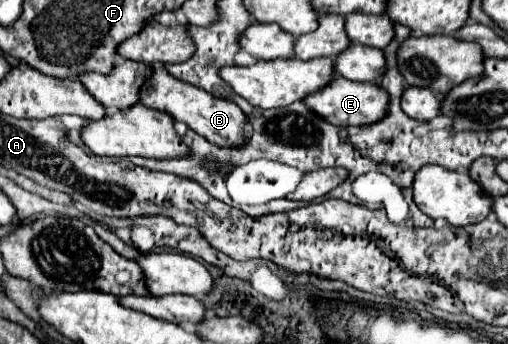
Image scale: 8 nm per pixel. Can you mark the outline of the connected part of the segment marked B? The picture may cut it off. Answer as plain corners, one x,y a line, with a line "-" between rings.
165,70
153,72
153,84
149,84
149,88
141,88
141,102
149,108
169,112
171,116
175,116
175,120
185,122
189,128
193,128
197,134
205,136
209,142
213,142
217,146
241,148
243,144
247,144
245,126
249,120
235,102
215,98
209,92
205,92
193,84
187,84
187,82
173,78

